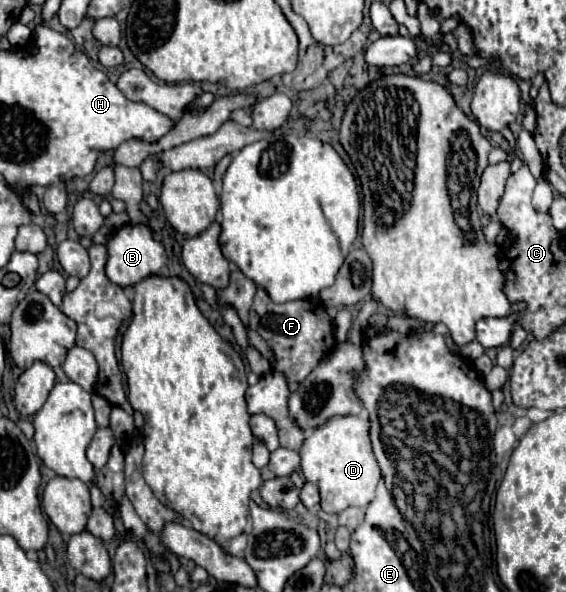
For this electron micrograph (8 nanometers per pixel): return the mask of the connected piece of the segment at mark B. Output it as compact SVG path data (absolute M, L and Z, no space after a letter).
M133 223L123 225L121 229L113 231L113 235L107 239L105 247L107 247L105 273L119 287L131 287L137 281L141 281L143 277L147 277L151 273L159 273L167 261L165 247L159 241L155 241L155 237L147 225L133 225Z

